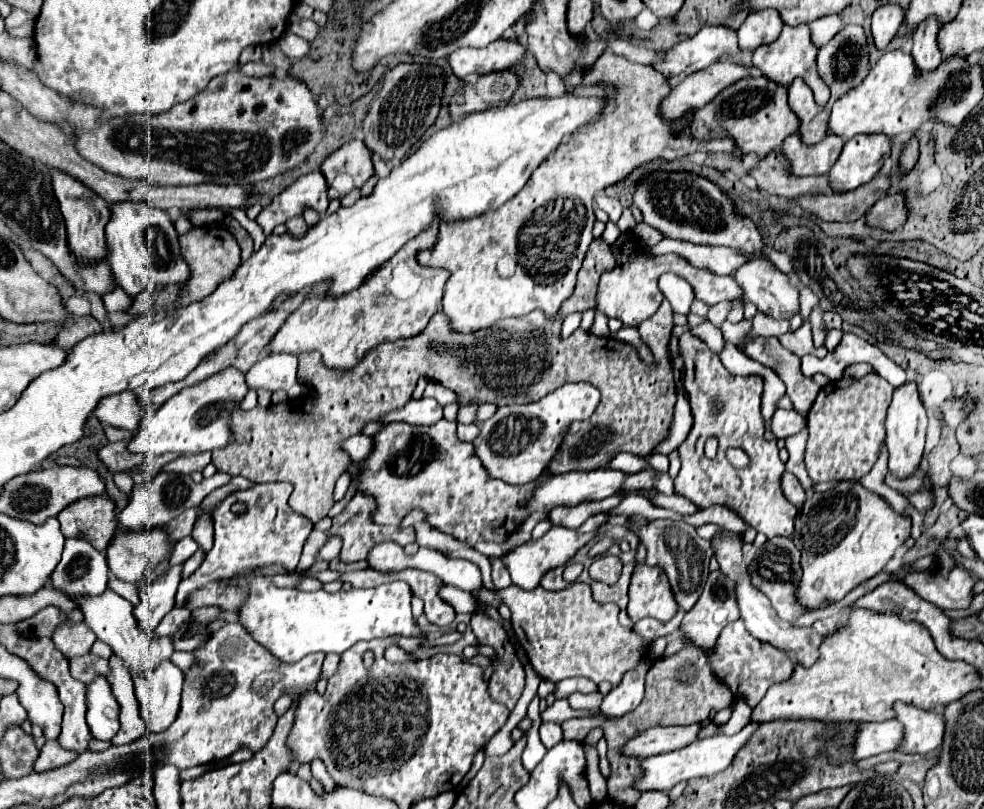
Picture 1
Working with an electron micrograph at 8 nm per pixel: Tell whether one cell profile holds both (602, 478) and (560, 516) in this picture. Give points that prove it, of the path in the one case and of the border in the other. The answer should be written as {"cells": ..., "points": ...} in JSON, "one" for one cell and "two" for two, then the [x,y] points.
{"cells":"two","points":[[550,511],[555,507],[575,507],[578,504],[585,503],[585,501],[603,500],[619,493]]}

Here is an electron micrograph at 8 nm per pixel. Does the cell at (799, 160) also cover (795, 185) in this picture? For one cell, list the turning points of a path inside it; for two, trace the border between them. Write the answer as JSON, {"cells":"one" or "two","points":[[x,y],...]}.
{"cells":"two","points":[[781,149],[783,155],[786,155],[787,161],[790,163],[791,173],[793,175],[817,176],[822,174],[828,174]]}

